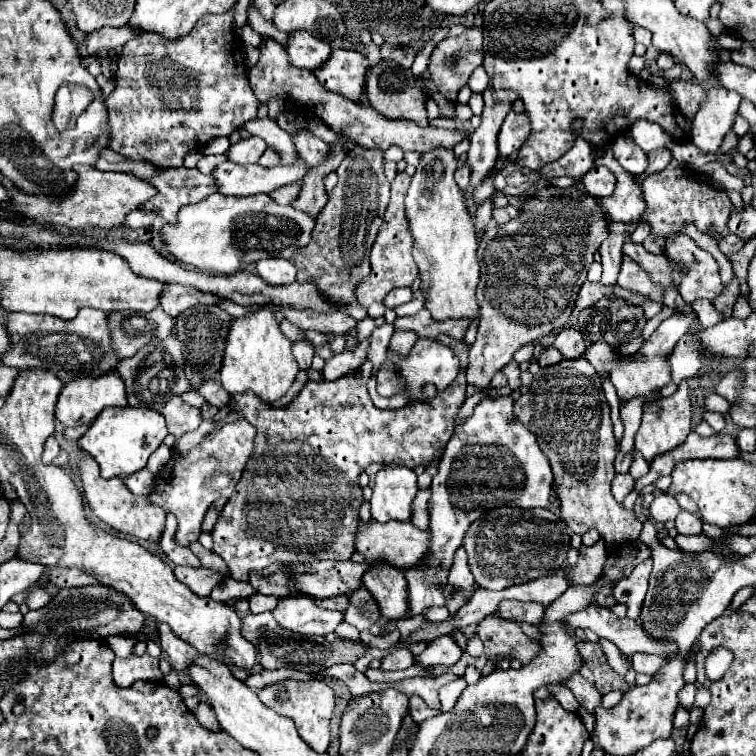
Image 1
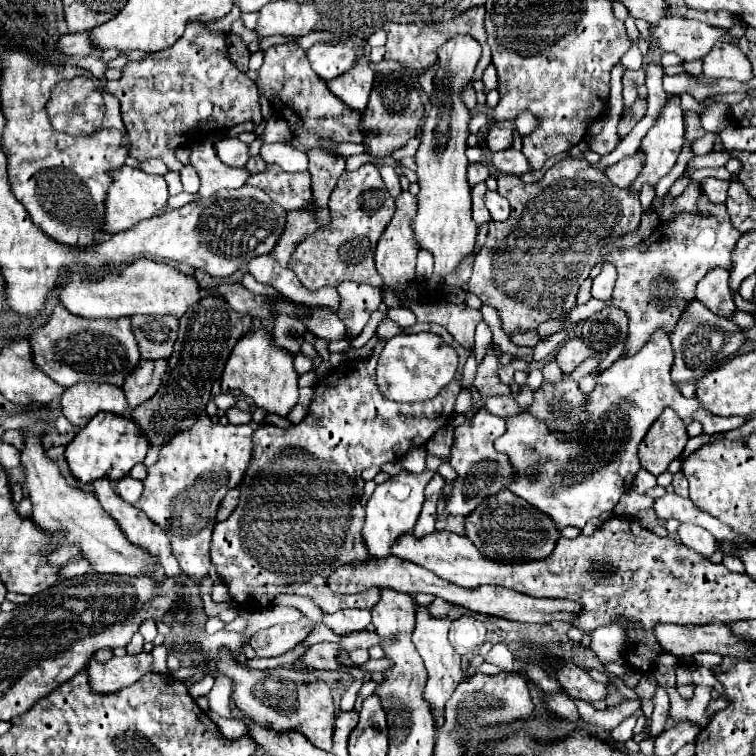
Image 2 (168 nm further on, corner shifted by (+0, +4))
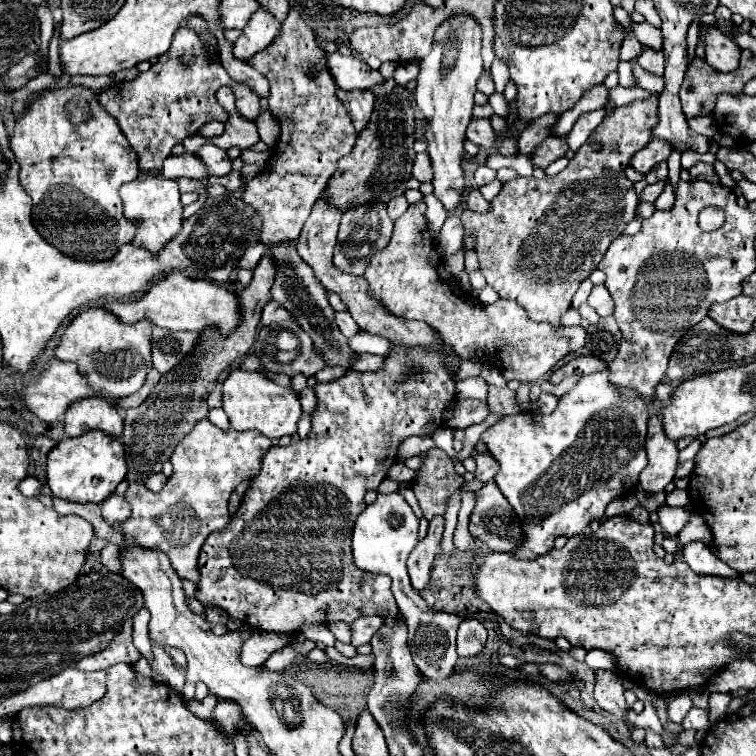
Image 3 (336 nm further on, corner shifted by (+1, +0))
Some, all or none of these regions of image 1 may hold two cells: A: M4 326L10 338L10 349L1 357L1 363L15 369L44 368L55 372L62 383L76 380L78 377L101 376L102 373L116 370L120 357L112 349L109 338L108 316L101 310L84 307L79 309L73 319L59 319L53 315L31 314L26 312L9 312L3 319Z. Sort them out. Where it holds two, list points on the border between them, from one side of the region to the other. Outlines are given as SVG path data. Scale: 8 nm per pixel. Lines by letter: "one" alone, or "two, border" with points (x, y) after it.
A: one

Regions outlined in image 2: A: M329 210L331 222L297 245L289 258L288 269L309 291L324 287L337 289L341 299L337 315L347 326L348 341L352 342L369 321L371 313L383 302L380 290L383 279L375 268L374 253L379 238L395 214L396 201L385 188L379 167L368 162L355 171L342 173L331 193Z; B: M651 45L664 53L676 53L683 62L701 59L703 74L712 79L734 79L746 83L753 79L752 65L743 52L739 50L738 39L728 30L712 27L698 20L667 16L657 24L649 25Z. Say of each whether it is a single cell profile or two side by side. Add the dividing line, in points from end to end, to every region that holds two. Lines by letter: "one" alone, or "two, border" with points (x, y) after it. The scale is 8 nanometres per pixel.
A: two, border (335, 287), (343, 281), (354, 281), (379, 288)
B: two, border (737, 42), (720, 38), (701, 59)

